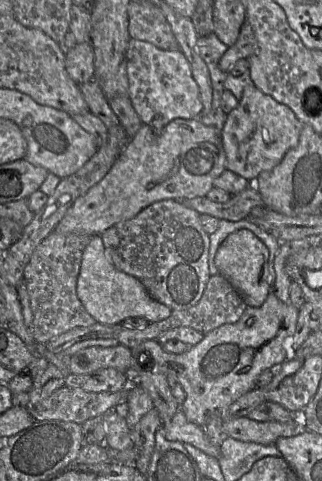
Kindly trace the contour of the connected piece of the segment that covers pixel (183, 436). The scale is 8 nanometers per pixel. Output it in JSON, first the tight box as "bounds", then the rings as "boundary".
{"bounds":[162,408,220,456],"boundary":[[[181,408],[169,422],[162,424],[162,429],[169,440],[190,443],[210,456],[220,456],[220,446],[212,444],[206,436],[204,427],[190,422]]]}

